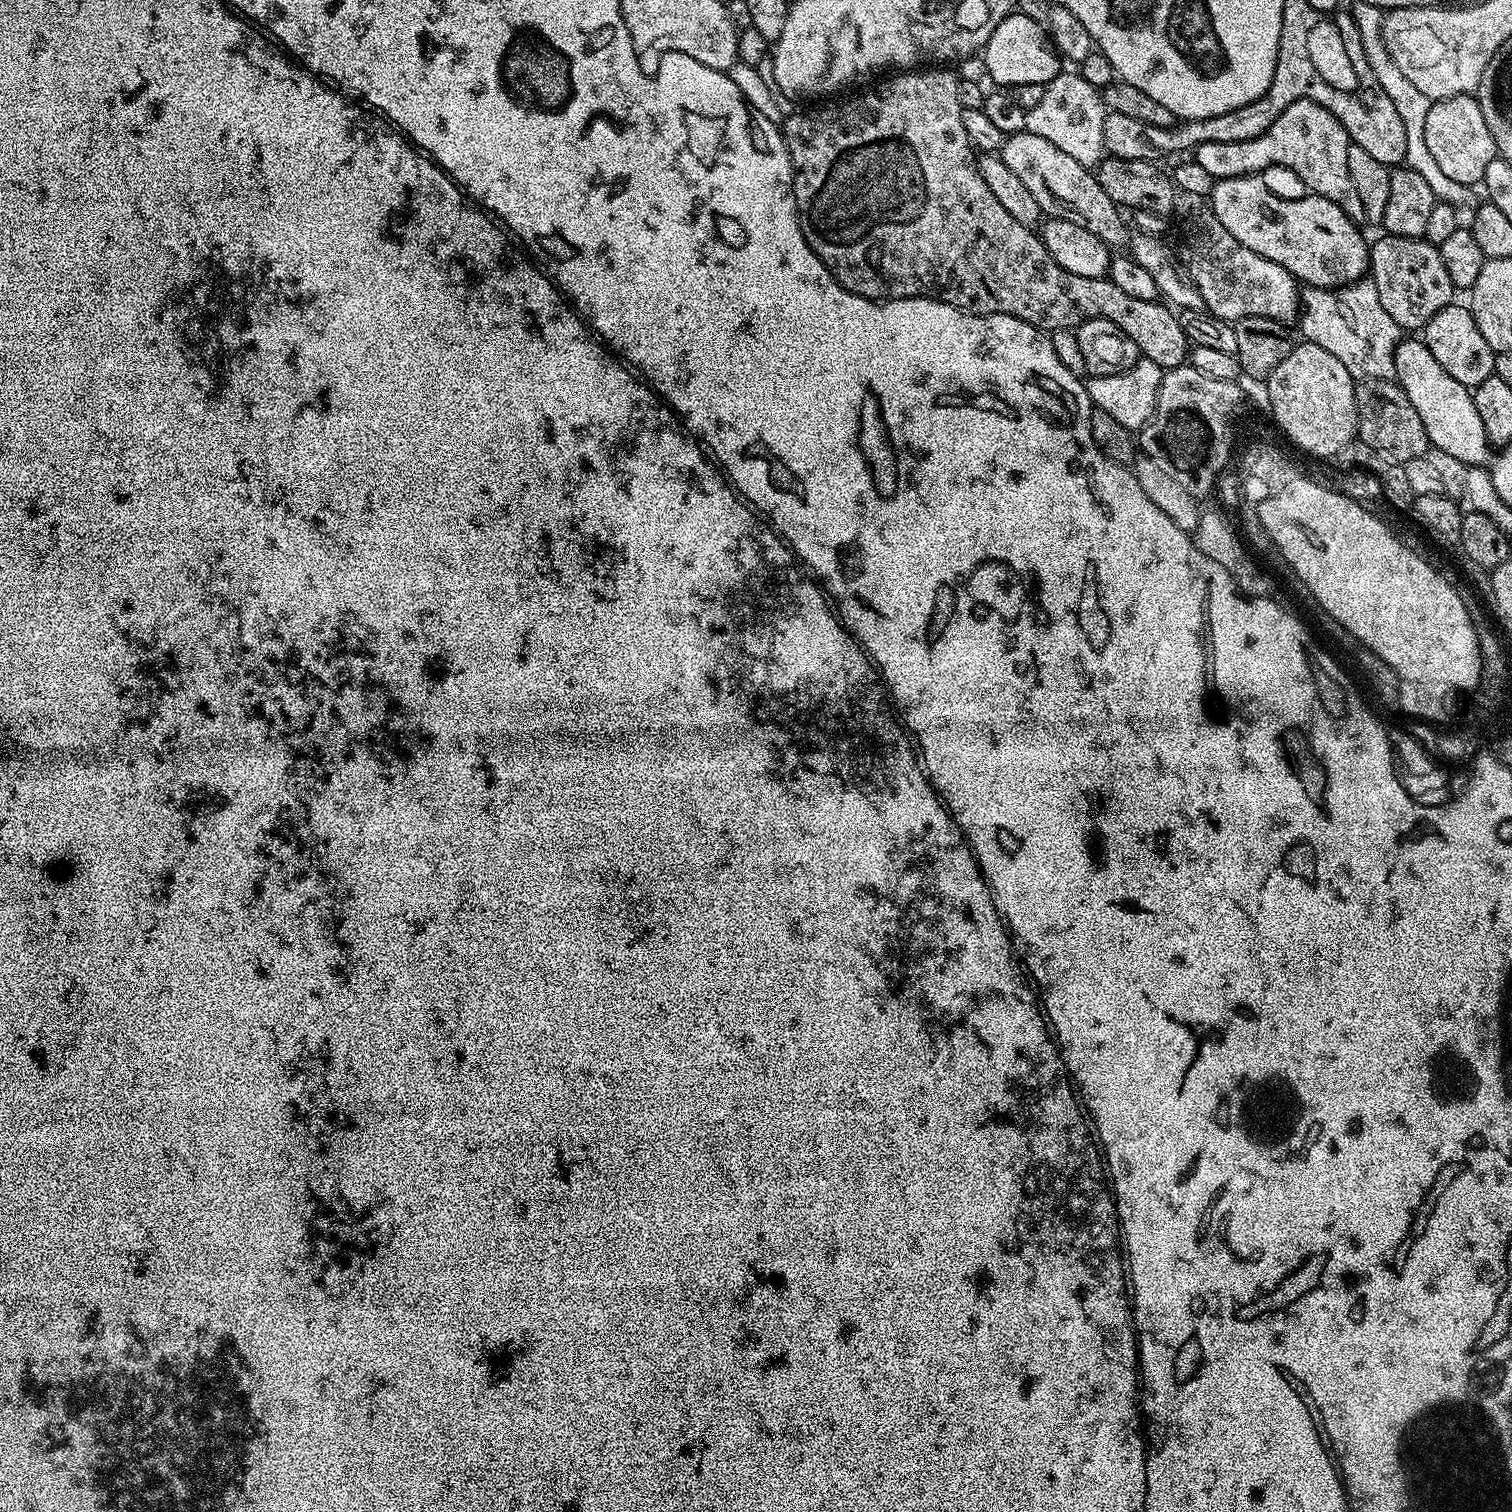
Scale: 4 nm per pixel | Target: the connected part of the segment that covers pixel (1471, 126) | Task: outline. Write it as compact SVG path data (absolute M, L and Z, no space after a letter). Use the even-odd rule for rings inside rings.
M1472 94L1437 100L1431 105L1425 126L1426 145L1430 148L1434 162L1442 166L1442 174L1446 174L1446 178L1454 178L1454 182L1462 182L1469 186L1480 184L1476 176L1483 181L1480 168L1486 168L1484 164L1490 166L1488 156L1493 159L1497 159L1498 156L1496 143L1494 140L1488 140L1490 130L1484 132L1486 124L1480 124L1482 110L1476 112L1479 105ZM1452 152L1456 152L1456 156L1452 156Z

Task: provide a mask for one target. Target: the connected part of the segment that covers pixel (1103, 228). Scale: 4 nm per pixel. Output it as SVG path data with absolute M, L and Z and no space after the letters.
M1016 132L1005 139L1004 147L998 155L1004 159L1006 166L1018 174L1018 179L1034 194L1041 213L1048 218L1062 218L1066 222L1074 222L1074 226L1082 226L1082 230L1090 230L1097 238L1102 238L1109 249L1120 250L1129 243L1130 231L1124 225L1121 209L1098 186L1093 169L1082 166L1082 162L1074 162L1070 154L1065 154L1054 146L1054 142L1046 142L1046 138L1038 138L1038 134Z

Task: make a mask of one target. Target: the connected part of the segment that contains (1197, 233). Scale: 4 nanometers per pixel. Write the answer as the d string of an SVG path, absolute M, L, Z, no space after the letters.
M1210 214L1192 228L1188 241L1182 248L1182 263L1194 282L1198 294L1202 294L1205 309L1218 318L1229 322L1241 320L1244 316L1274 318L1279 324L1288 326L1297 319L1300 311L1300 293L1298 282L1278 262L1246 250L1218 218Z

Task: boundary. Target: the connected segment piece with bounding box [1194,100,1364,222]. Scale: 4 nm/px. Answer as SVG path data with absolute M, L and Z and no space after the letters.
M1299 100L1286 106L1286 110L1282 110L1282 114L1274 118L1274 126L1270 126L1266 134L1258 134L1258 138L1250 138L1250 142L1202 142L1194 151L1198 166L1204 167L1206 174L1210 174L1213 181L1224 180L1227 176L1260 174L1265 171L1263 168L1289 168L1308 187L1305 189L1309 193L1330 198L1330 202L1337 204L1348 217L1360 222L1364 220L1362 202L1354 190L1354 181L1350 179L1350 166L1346 166L1349 143L1346 130L1340 125L1338 118L1334 118L1334 114L1330 114L1322 106L1309 100Z

